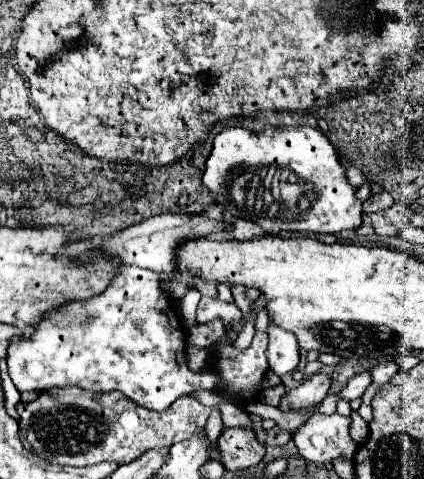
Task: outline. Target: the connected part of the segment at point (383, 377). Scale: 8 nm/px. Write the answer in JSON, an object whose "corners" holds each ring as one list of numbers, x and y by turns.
{"corners":[[387,361,387,363,379,363,379,365,375,365,375,367,371,369,371,373,373,373,373,383,367,387,367,391,363,393,361,401,363,401,365,405,369,405,369,401,371,401,373,395,377,393,377,389,379,389,381,385,385,385,397,371,399,371,399,367,397,367,395,361]]}

